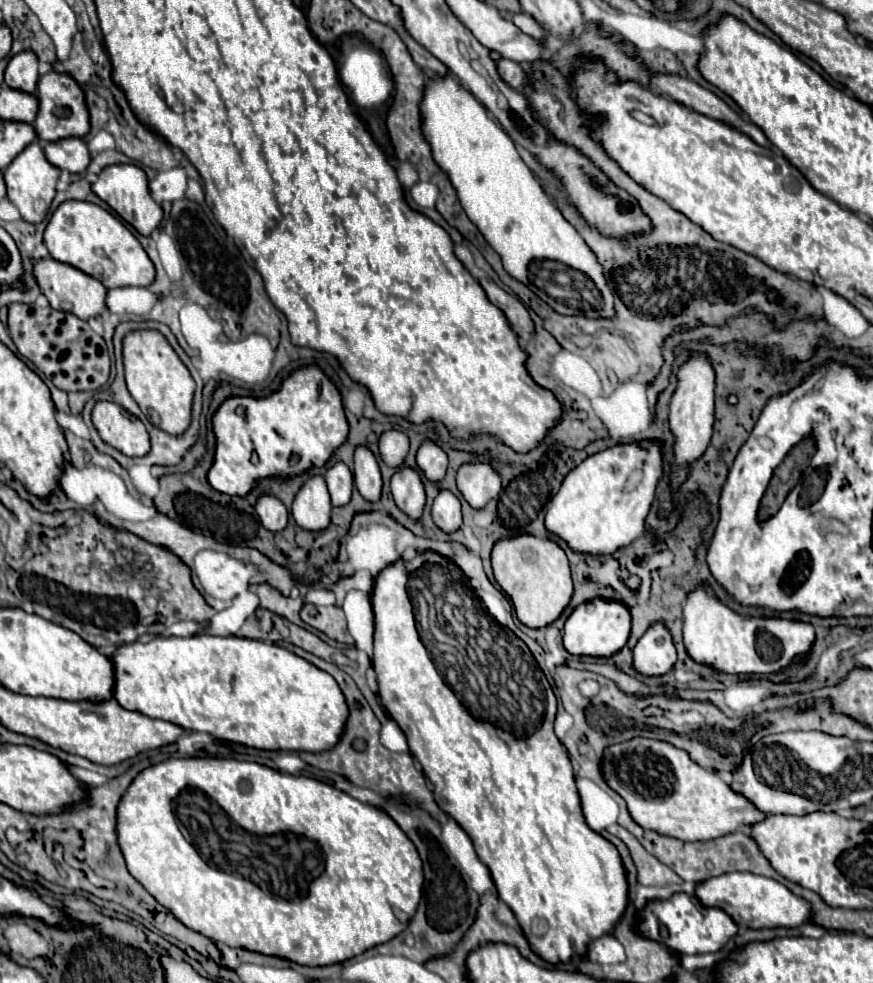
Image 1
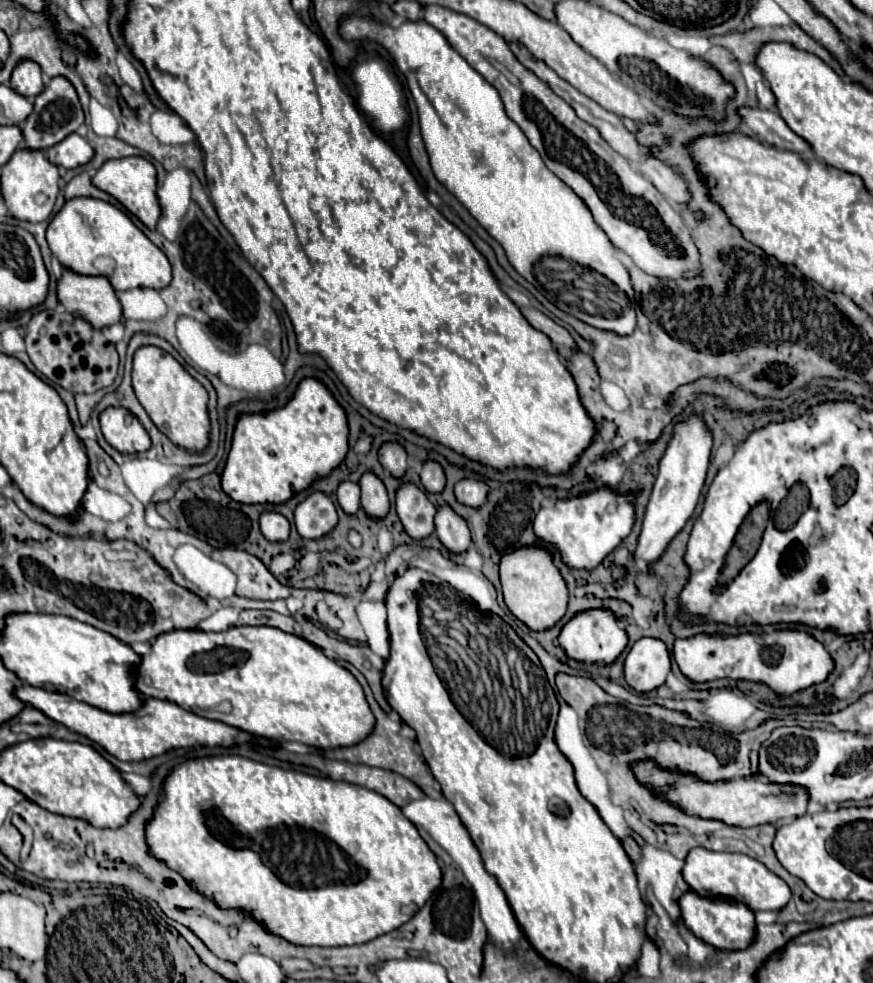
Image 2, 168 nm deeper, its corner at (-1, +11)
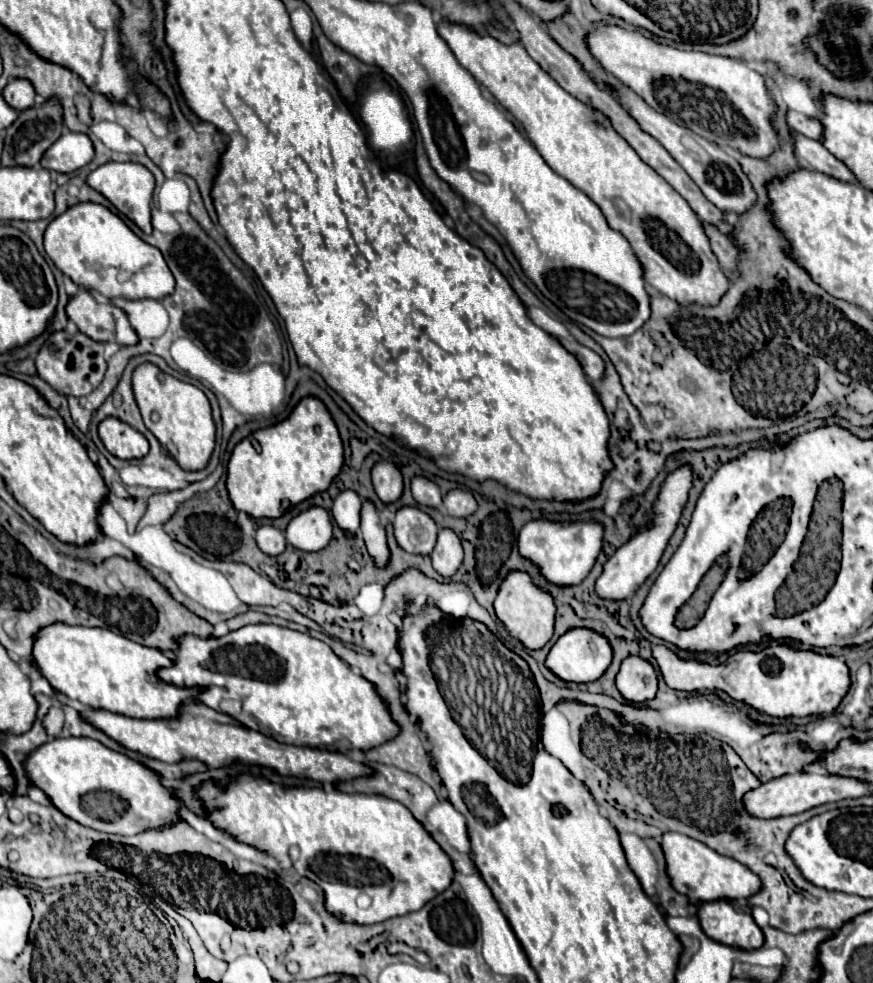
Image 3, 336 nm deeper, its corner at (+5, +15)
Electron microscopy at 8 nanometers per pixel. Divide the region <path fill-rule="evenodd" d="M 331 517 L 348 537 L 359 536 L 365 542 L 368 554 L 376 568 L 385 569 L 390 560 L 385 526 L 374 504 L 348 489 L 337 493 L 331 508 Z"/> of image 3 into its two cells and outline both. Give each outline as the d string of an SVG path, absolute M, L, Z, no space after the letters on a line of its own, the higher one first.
M350 489L337 493L334 499L330 515L348 537L360 534L362 504L363 498Z
M363 499L359 536L365 542L376 568L385 569L390 560L387 533L385 526L381 524L381 517L376 507L369 499Z

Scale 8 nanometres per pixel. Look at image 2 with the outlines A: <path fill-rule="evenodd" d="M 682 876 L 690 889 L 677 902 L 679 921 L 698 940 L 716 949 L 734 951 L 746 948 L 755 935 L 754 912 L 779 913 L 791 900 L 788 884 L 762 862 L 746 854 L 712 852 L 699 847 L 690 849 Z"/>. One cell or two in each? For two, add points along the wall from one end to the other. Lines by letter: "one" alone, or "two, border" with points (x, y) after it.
A: two, border (690, 889), (703, 896), (725, 896), (735, 899), (754, 911)

